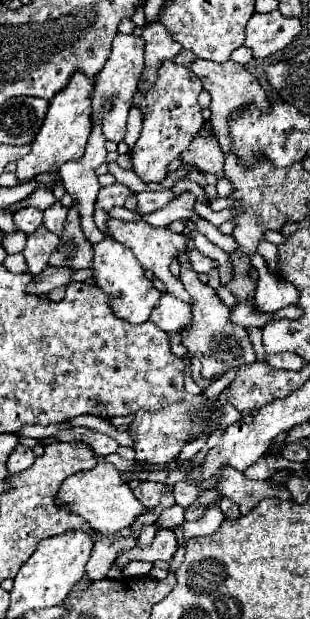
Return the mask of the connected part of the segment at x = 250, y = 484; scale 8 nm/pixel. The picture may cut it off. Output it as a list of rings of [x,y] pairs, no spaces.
[[[222,467],[222,479],[216,485],[216,489],[222,495],[230,497],[240,507],[242,515],[248,513],[252,507],[256,507],[264,498],[292,499],[286,487],[274,487],[270,479],[252,481],[232,467]]]

